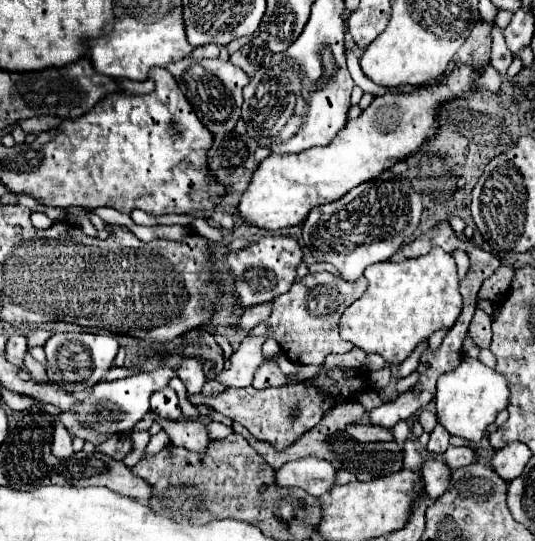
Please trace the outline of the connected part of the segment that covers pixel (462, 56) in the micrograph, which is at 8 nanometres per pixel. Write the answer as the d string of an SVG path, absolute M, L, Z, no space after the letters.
M477 23L471 31L471 35L465 39L465 43L455 53L455 63L469 65L473 69L483 69L489 65L491 55L491 25Z

